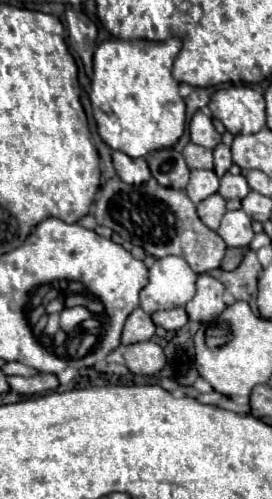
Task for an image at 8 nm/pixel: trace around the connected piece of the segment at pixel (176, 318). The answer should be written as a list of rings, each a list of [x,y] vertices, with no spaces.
[[[176,307],[176,309],[154,313],[152,321],[154,321],[154,325],[164,327],[166,331],[178,331],[188,323],[188,315],[186,315],[186,311],[182,307]]]

